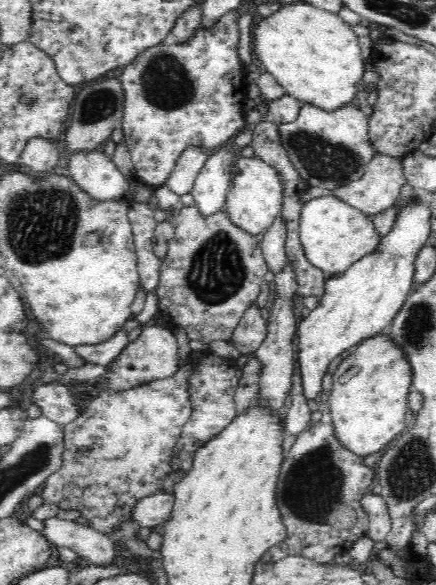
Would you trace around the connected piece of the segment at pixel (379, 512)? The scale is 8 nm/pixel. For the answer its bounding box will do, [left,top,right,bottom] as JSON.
[359,491,391,541]

